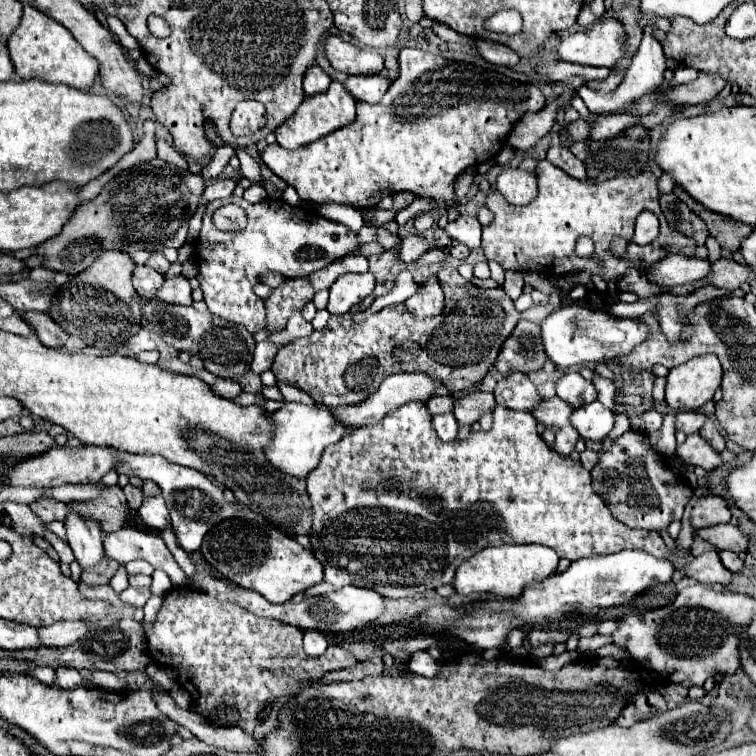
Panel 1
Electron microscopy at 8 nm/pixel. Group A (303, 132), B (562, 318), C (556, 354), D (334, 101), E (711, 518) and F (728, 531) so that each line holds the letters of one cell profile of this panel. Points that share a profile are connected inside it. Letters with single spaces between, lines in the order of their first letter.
A D
B C
E
F

